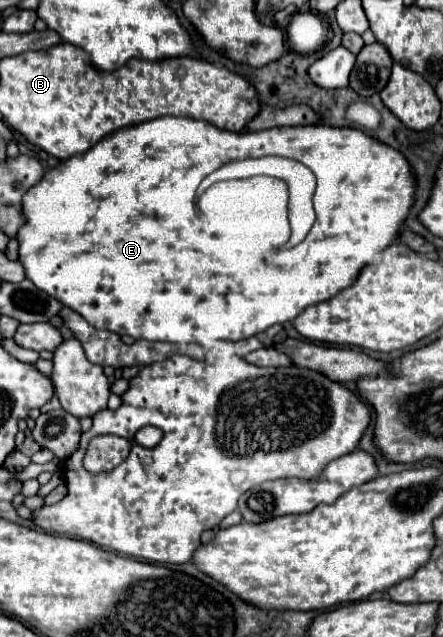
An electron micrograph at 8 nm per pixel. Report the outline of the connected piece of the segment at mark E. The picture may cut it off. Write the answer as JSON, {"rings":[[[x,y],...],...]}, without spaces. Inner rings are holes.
{"rings":[[[155,118],[151,122],[141,122],[139,126],[127,126],[121,130],[111,132],[107,138],[99,140],[91,150],[71,156],[53,170],[47,170],[45,176],[27,192],[23,198],[23,212],[27,216],[27,222],[19,230],[19,260],[25,266],[27,278],[49,296],[57,298],[65,306],[79,312],[91,326],[111,330],[119,336],[133,336],[133,338],[145,338],[145,340],[159,340],[159,342],[173,342],[173,344],[207,344],[211,340],[243,340],[249,336],[255,336],[263,330],[267,330],[273,324],[283,324],[293,320],[301,310],[305,310],[311,304],[325,302],[333,298],[339,290],[351,286],[363,266],[371,262],[371,258],[377,258],[383,254],[383,248],[393,244],[399,238],[399,230],[411,210],[411,198],[415,198],[415,178],[411,178],[411,166],[407,166],[407,160],[397,154],[397,150],[391,150],[391,146],[383,146],[377,138],[365,134],[357,128],[337,128],[337,126],[283,126],[283,128],[269,128],[261,132],[229,132],[219,130],[217,126],[211,126],[211,122],[203,120],[191,120],[191,118]],[[259,156],[283,156],[303,162],[311,168],[311,172],[317,178],[317,192],[313,198],[317,222],[313,224],[309,236],[297,244],[291,250],[279,252],[279,244],[283,244],[289,236],[289,224],[287,224],[287,200],[261,200],[261,176],[247,178],[247,180],[231,180],[231,182],[219,182],[211,186],[201,198],[199,198],[199,216],[195,214],[195,190],[199,182],[217,170],[219,166],[241,160],[241,158],[259,158]]]}

